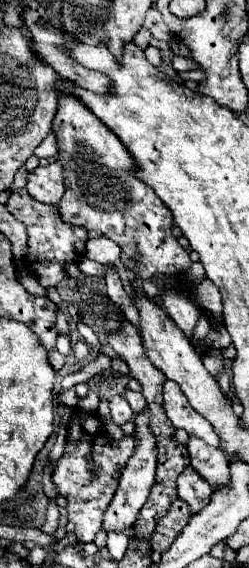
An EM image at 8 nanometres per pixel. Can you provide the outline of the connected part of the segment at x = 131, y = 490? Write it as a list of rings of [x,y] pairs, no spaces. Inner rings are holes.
[[[141,412],[139,416],[135,416],[135,452],[131,456],[131,460],[127,462],[127,466],[121,472],[119,478],[119,488],[115,492],[113,502],[109,504],[105,518],[103,518],[103,530],[111,532],[111,530],[127,530],[133,526],[133,522],[137,520],[137,514],[141,510],[141,506],[145,504],[149,490],[153,488],[155,482],[155,470],[157,470],[157,446],[155,446],[155,436],[149,430],[149,412]]]

